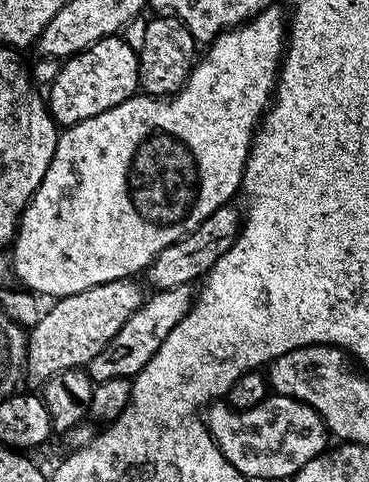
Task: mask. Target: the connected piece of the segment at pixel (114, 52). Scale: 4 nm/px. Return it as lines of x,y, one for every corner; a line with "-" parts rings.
115,35
62,61
62,70
48,86
48,108
59,126
69,127
124,103
138,92
138,54
122,35

